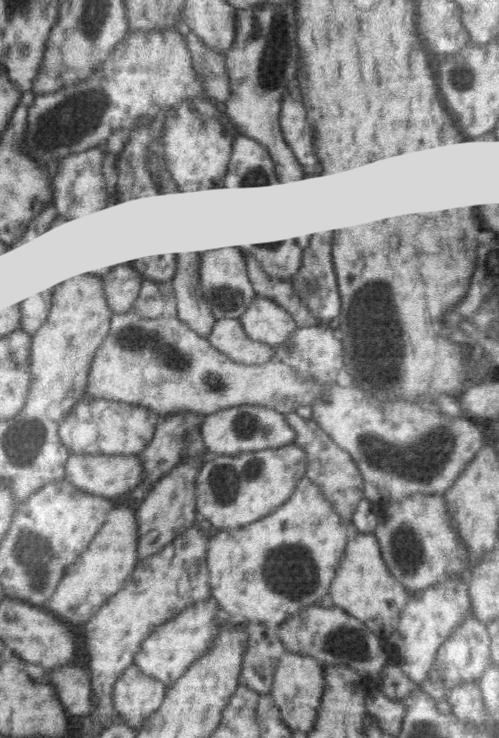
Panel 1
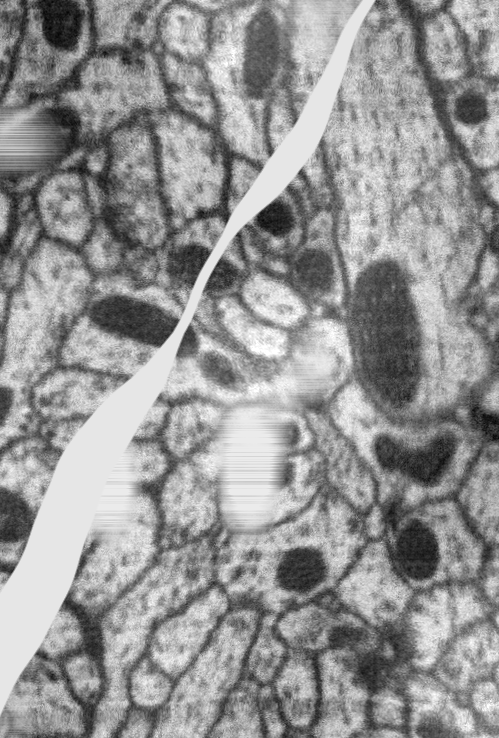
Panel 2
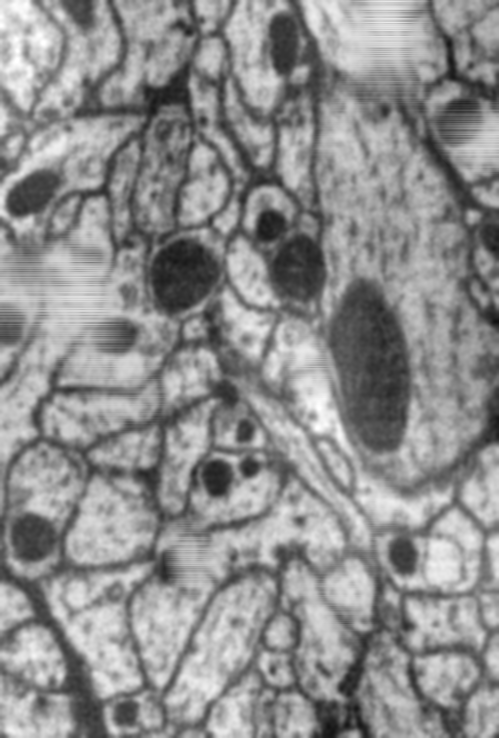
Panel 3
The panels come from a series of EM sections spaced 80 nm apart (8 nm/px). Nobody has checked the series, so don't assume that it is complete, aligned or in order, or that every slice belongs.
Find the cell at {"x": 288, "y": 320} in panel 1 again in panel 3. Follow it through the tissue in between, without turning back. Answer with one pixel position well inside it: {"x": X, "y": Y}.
{"x": 247, "y": 269}

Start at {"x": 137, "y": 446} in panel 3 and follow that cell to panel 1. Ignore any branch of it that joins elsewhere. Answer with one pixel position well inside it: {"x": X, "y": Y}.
{"x": 105, "y": 476}

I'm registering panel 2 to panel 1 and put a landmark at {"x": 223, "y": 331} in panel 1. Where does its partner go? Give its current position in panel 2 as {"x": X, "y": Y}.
{"x": 221, "y": 308}

